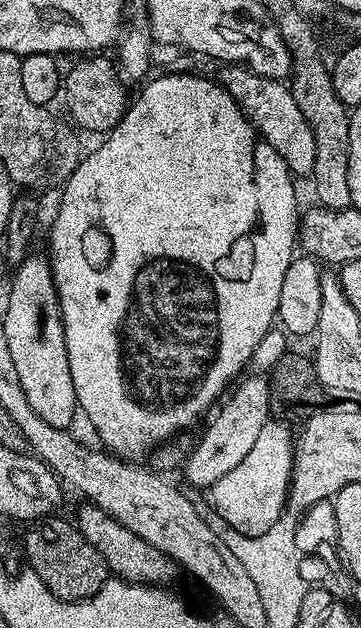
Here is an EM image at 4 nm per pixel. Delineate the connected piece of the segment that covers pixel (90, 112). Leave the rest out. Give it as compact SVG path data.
M87 55L76 61L79 62L68 73L66 70L61 81L61 89L65 97L67 93L67 109L71 112L72 117L70 120L80 130L88 129L91 133L106 135L115 129L117 123L127 114L129 108L128 86L119 75L116 62L112 58L110 61L107 55Z

